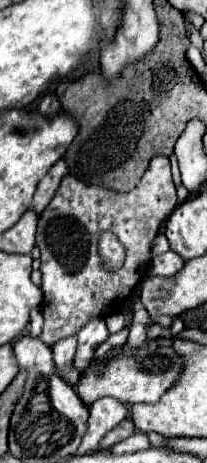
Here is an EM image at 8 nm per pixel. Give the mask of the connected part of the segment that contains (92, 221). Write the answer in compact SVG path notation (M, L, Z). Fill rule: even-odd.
M161 155L149 163L149 169L143 173L137 187L129 193L113 193L101 187L87 187L85 183L81 183L79 179L73 179L71 175L67 175L61 181L55 197L41 213L39 225L37 225L37 245L41 249L41 273L43 273L41 313L45 319L39 339L47 347L53 347L61 339L73 337L81 327L85 327L85 323L105 317L113 309L115 301L121 301L131 293L131 289L141 279L141 273L139 273L141 257L151 257L153 239L157 237L161 223L167 221L167 217L173 213L175 207L177 207L177 195L175 195L175 185L171 179L169 159ZM97 231L115 233L127 249L125 265L115 273L107 273L105 269L101 269L101 261L97 255Z

